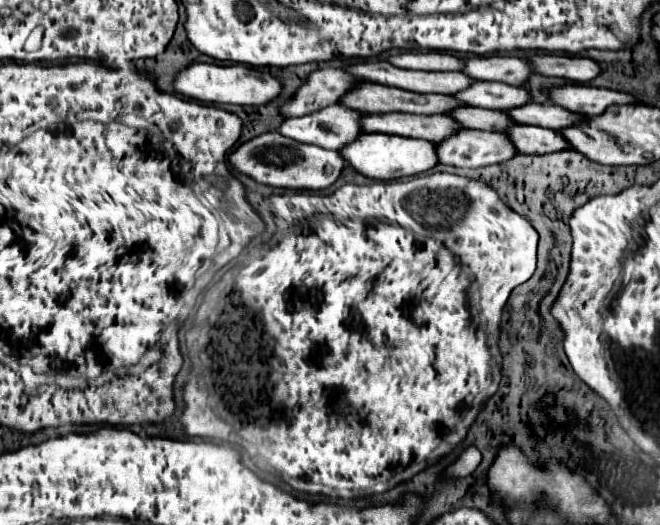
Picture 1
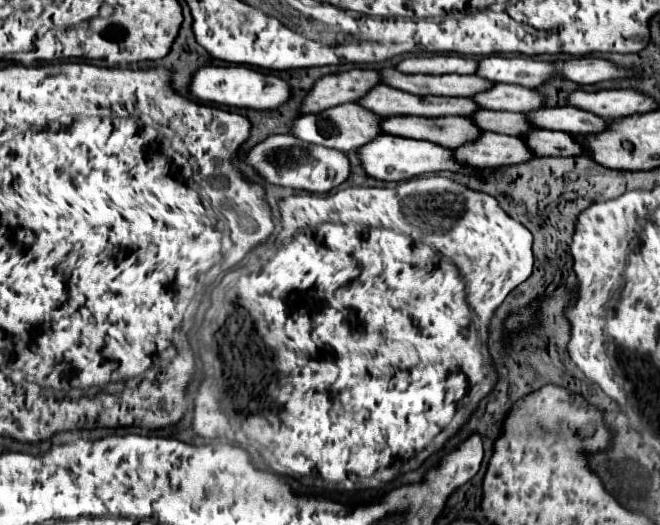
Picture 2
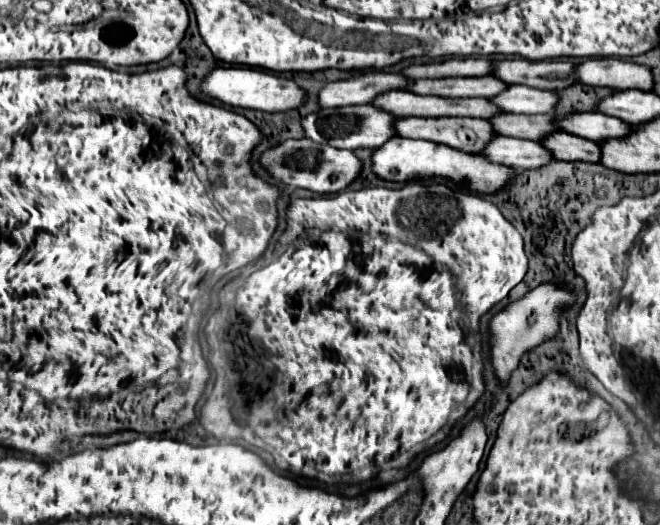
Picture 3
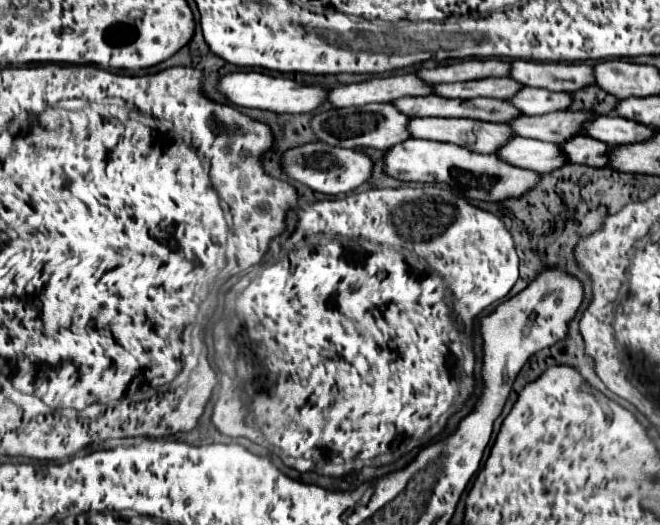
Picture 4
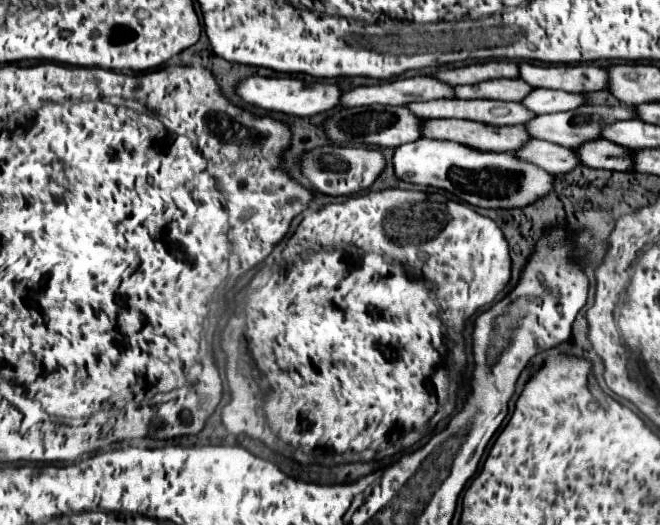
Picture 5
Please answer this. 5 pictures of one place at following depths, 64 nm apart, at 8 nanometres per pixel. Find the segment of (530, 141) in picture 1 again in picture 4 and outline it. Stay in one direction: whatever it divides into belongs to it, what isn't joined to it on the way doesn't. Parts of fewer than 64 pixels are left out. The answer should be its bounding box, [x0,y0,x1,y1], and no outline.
[558,136,608,168]

